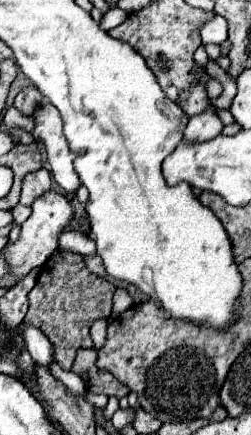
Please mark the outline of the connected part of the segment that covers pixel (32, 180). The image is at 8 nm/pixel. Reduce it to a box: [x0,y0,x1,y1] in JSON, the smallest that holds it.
[20,168,52,206]

